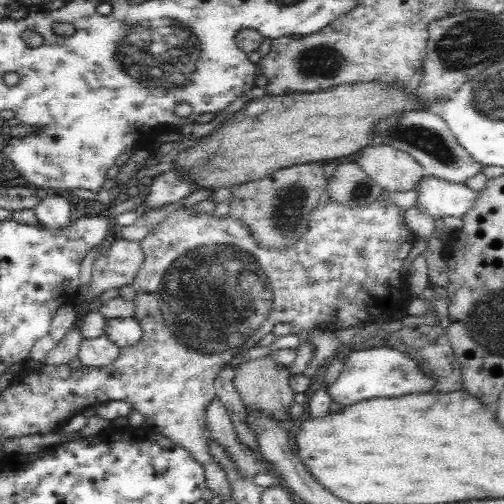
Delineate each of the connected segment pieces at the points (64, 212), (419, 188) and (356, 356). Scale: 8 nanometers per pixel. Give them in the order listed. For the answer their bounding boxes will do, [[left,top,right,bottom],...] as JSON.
[[31,193,72,228],[413,176,478,221],[323,346,436,406]]

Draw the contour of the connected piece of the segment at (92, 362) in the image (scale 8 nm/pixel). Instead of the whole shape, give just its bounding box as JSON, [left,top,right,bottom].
[77,335,119,368]

